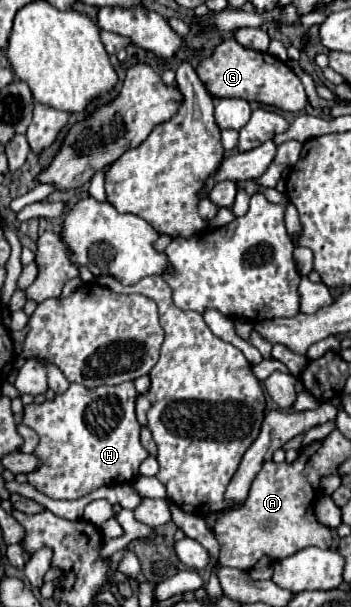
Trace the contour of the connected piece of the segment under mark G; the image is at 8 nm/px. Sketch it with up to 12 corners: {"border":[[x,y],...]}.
{"border":[[221,42],[195,72],[211,98],[299,112],[299,78],[269,52]]}

